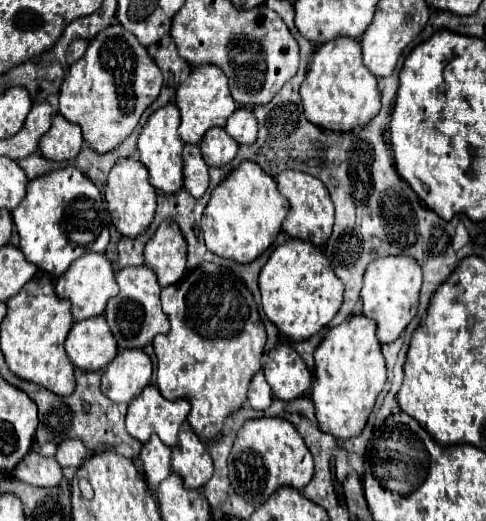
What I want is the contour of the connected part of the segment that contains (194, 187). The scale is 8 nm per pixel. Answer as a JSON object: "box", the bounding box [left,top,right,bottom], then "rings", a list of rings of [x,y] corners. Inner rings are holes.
{"box":[183,145,209,197],"rings":[[[185,145],[183,147],[183,175],[185,175],[185,189],[193,195],[193,197],[201,197],[207,187],[209,187],[209,173],[207,173],[207,165],[201,157],[199,145]]]}

